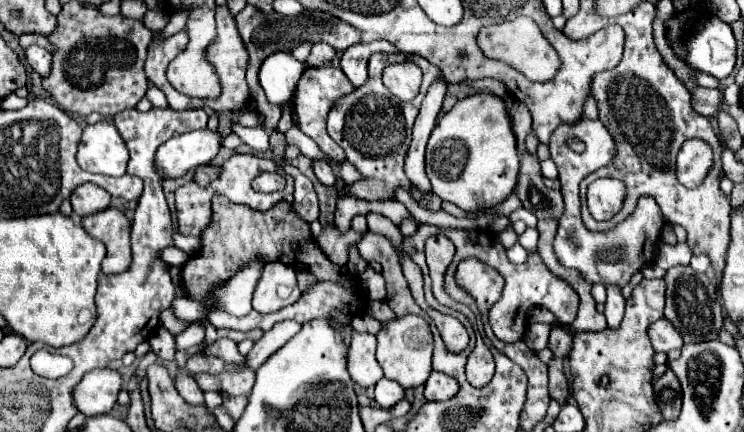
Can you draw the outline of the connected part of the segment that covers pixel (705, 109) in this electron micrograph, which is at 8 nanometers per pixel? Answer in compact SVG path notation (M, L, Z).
M692 88L692 106L696 112L700 112L702 116L710 118L716 116L722 108L724 108L724 96L720 90L712 90L712 88Z

